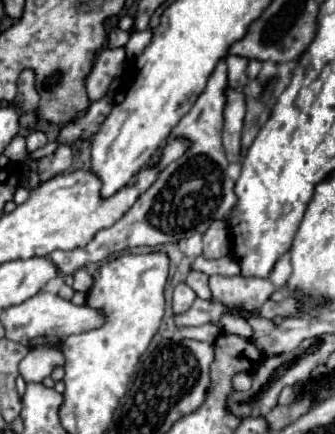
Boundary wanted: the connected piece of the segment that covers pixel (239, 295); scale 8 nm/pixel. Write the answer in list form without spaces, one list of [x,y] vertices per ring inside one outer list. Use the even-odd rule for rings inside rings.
[[[209,276],[209,286],[215,300],[251,312],[255,312],[275,292],[275,286],[269,278]]]

